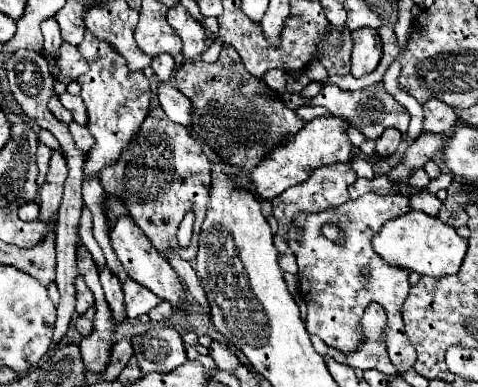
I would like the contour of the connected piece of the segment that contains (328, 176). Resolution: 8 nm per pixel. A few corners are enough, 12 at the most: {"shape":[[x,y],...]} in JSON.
{"shape":[[348,163],[315,169],[273,199],[279,267],[298,273],[289,227],[299,213],[343,205],[357,175]]}

